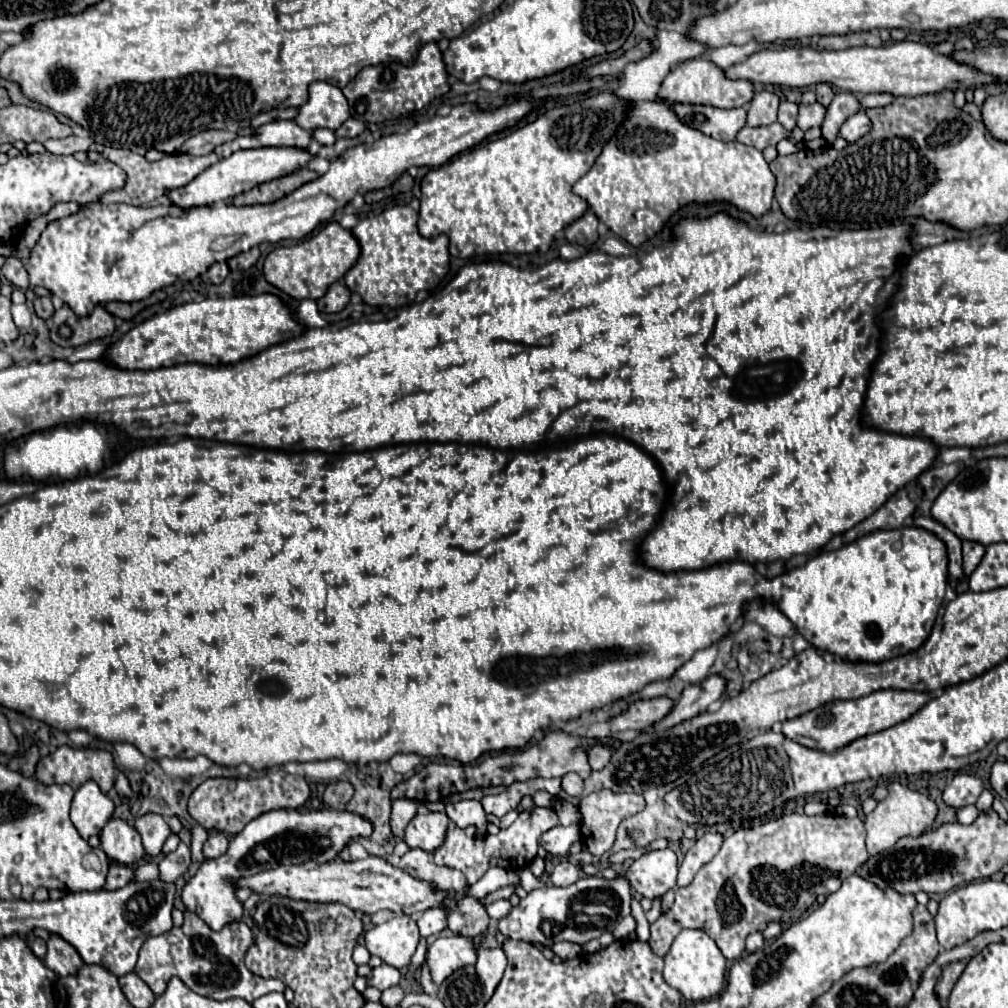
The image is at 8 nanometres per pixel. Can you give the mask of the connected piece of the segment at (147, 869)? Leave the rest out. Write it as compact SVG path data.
M142 863L134 869L134 881L142 883L142 881L152 881L158 879L158 865L156 863Z

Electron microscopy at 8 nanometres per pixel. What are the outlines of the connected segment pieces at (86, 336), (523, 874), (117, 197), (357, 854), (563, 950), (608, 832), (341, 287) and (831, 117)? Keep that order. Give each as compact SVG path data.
M64 305L54 311L52 323L50 339L62 347L80 347L114 333L114 317L102 305L98 305L88 317L78 317L68 305Z
M526 866L526 868L517 870L517 873L518 876L520 877L521 886L527 892L530 892L540 887L540 879L533 875L528 866Z
M92 143L90 151L98 151L106 161L116 163L118 167L122 167L126 171L126 183L122 189L116 191L108 191L100 195L100 203L128 203L128 205L144 205L150 203L154 199L164 197L168 191L178 189L188 185L194 177L198 177L206 167L210 167L212 163L218 161L218 157L214 153L206 155L206 157L194 157L194 155L186 155L186 153L172 153L166 155L160 161L148 161L146 157L132 153L130 149L112 149L100 143Z
M358 840L351 841L342 851L340 857L345 861L345 855L348 854L350 860L364 859L369 854Z
M560 941L560 943L552 943L552 945L540 945L540 943L532 943L536 949L544 951L546 947L552 949L560 959L570 959L570 957L578 957L582 953L582 947L578 943L568 943L568 941Z
M602 789L602 791L596 791L596 793L582 797L580 799L580 813L582 813L580 831L582 831L582 839L584 839L586 849L592 855L598 855L598 857L604 855L616 839L616 829L618 829L620 821L630 817L630 815L640 813L644 807L646 807L644 797L638 793L616 793L610 789Z
M336 281L334 285L330 285L328 293L322 299L318 299L318 309L322 313L338 313L346 307L348 301L350 301L350 289L342 281Z
M838 93L834 101L828 105L826 119L822 123L822 137L826 139L826 143L832 145L840 133L840 125L860 109L862 105L854 93Z

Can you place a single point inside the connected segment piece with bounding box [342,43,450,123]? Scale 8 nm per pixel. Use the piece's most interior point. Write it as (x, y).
(374, 94)

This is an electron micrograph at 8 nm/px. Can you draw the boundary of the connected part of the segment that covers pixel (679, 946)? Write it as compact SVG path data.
M684 929L674 939L670 951L664 957L664 981L678 989L688 1001L704 1001L718 995L724 987L726 959L716 943L700 929Z

